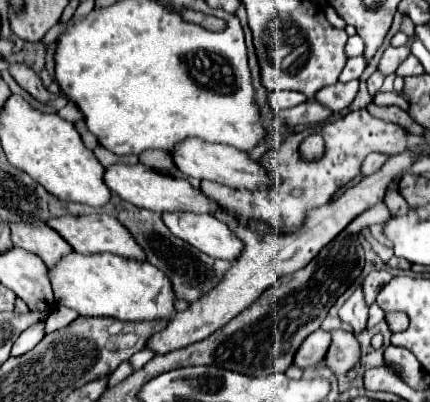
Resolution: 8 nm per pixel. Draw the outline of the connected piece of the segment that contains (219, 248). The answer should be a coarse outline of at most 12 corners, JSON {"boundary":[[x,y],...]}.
{"boundary":[[167,213],[175,237],[233,263],[243,241],[213,215]]}

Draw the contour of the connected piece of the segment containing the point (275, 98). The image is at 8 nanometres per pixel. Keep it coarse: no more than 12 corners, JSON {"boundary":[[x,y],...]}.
{"boundary":[[275,91],[269,103],[275,111],[295,107],[307,97],[299,91]]}

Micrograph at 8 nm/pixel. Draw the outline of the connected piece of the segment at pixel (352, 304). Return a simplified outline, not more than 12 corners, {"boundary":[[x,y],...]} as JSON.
{"boundary":[[357,289],[339,311],[341,321],[361,335],[367,327],[367,305]]}

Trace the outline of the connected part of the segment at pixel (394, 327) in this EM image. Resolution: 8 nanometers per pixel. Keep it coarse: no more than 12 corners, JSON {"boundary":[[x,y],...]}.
{"boundary":[[391,311],[385,315],[393,333],[403,331],[409,319],[403,311]]}

